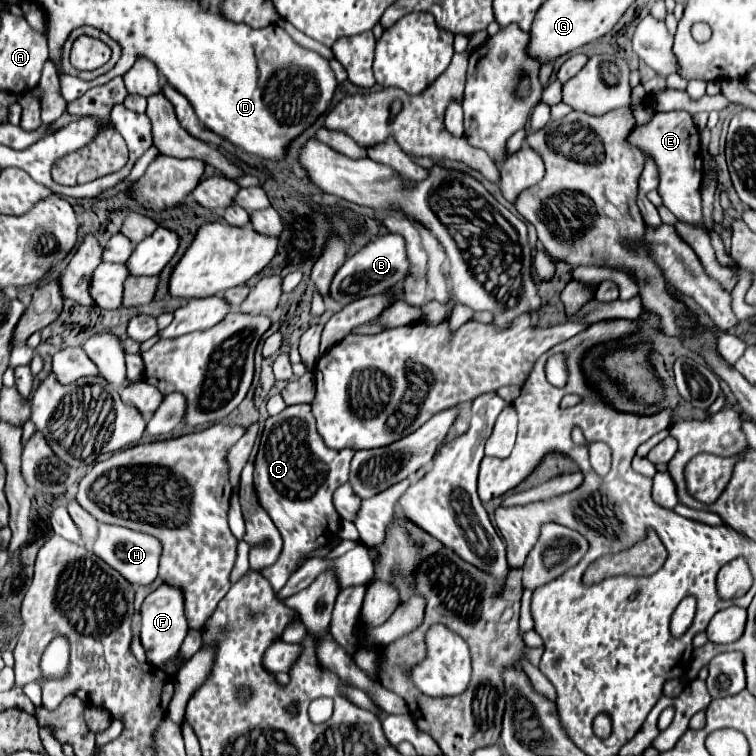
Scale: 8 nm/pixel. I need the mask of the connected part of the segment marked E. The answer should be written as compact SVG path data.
M656 111L652 119L644 125L636 125L628 143L640 149L644 155L652 157L660 171L658 193L664 205L678 217L678 221L686 221L690 225L698 225L702 221L702 153L700 153L700 131L692 121L688 111Z

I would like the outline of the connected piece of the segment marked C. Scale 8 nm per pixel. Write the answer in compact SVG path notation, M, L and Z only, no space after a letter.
M308 403L290 405L282 413L266 419L254 461L254 487L260 505L284 539L280 561L260 571L272 583L274 591L284 587L302 557L338 541L340 517L332 505L332 495L348 481L350 461L352 453L340 453L324 445L324 439L320 439L316 431L316 419Z

